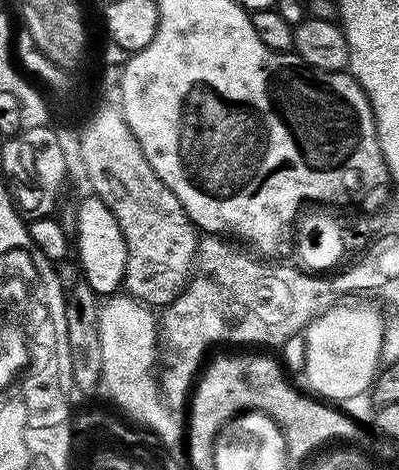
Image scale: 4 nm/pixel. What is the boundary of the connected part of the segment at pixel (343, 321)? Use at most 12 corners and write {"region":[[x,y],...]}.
{"region":[[337,306],[303,332],[303,376],[325,401],[364,396],[383,315]]}

